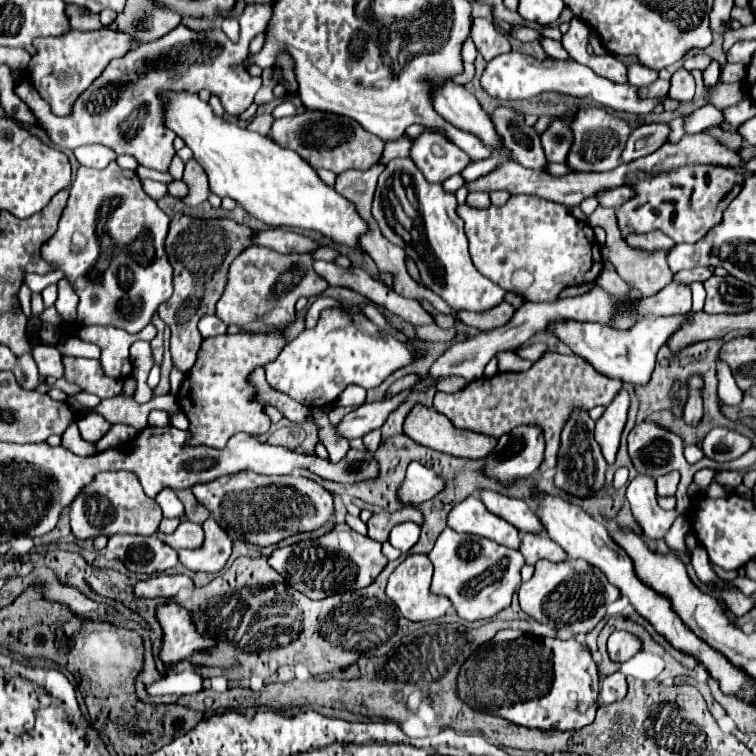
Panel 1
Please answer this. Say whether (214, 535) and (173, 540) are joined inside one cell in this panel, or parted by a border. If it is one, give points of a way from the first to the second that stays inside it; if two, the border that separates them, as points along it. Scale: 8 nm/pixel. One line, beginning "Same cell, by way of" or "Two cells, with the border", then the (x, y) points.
Two cells, with the border (178, 550), (200, 549), (203, 546), (203, 543), (205, 542), (205, 534), (202, 528), (202, 524)

